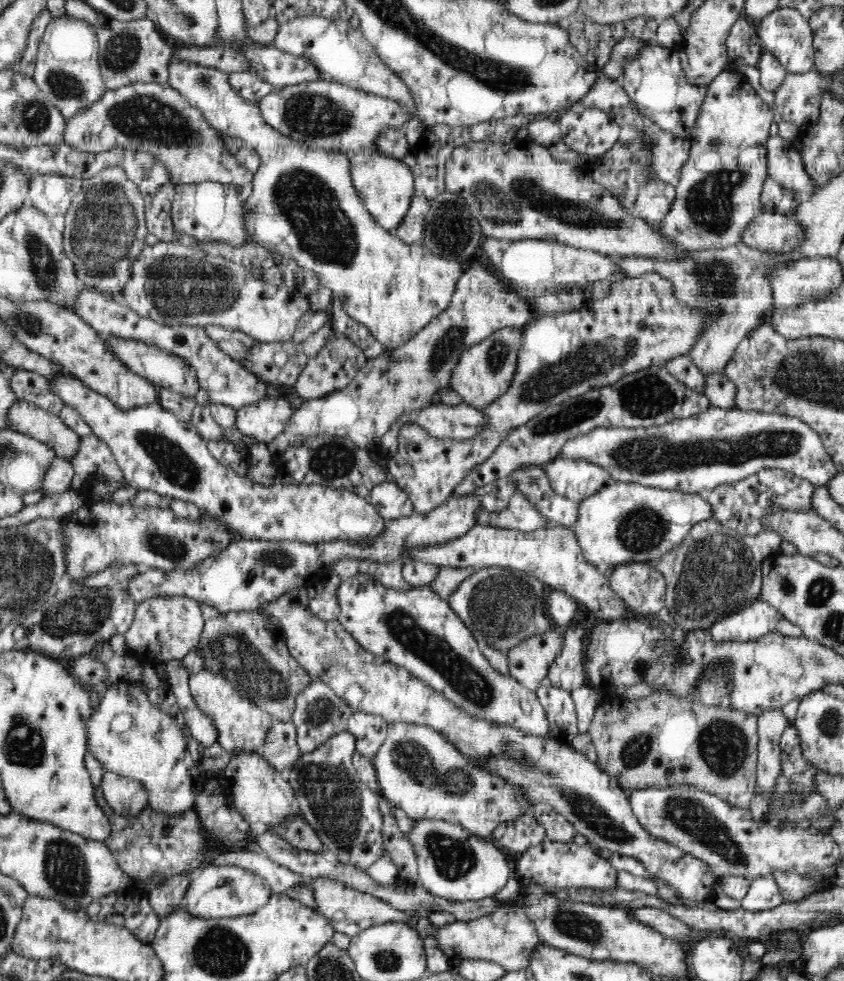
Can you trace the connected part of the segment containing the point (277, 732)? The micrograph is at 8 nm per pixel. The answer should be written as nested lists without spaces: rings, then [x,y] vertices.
[[[292,720],[276,721],[268,729],[262,755],[275,769],[283,772],[302,754],[297,745],[297,728]]]

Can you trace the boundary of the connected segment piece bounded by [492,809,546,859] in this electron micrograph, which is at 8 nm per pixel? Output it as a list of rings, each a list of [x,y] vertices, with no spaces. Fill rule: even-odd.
[[[532,809],[516,820],[500,824],[492,834],[496,845],[513,859],[546,839],[545,828],[536,822]]]

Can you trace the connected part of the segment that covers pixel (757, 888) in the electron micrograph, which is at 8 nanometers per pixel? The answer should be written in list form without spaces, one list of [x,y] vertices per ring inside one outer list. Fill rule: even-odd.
[[[764,876],[750,881],[748,892],[741,903],[741,908],[746,911],[761,912],[777,908],[784,901],[775,879],[772,876]]]

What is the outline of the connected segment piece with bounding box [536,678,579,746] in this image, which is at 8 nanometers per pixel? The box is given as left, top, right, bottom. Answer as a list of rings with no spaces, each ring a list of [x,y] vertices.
[[[546,678],[537,688],[536,693],[550,721],[551,736],[570,746],[574,737],[579,733],[576,707],[570,691],[552,686]]]

